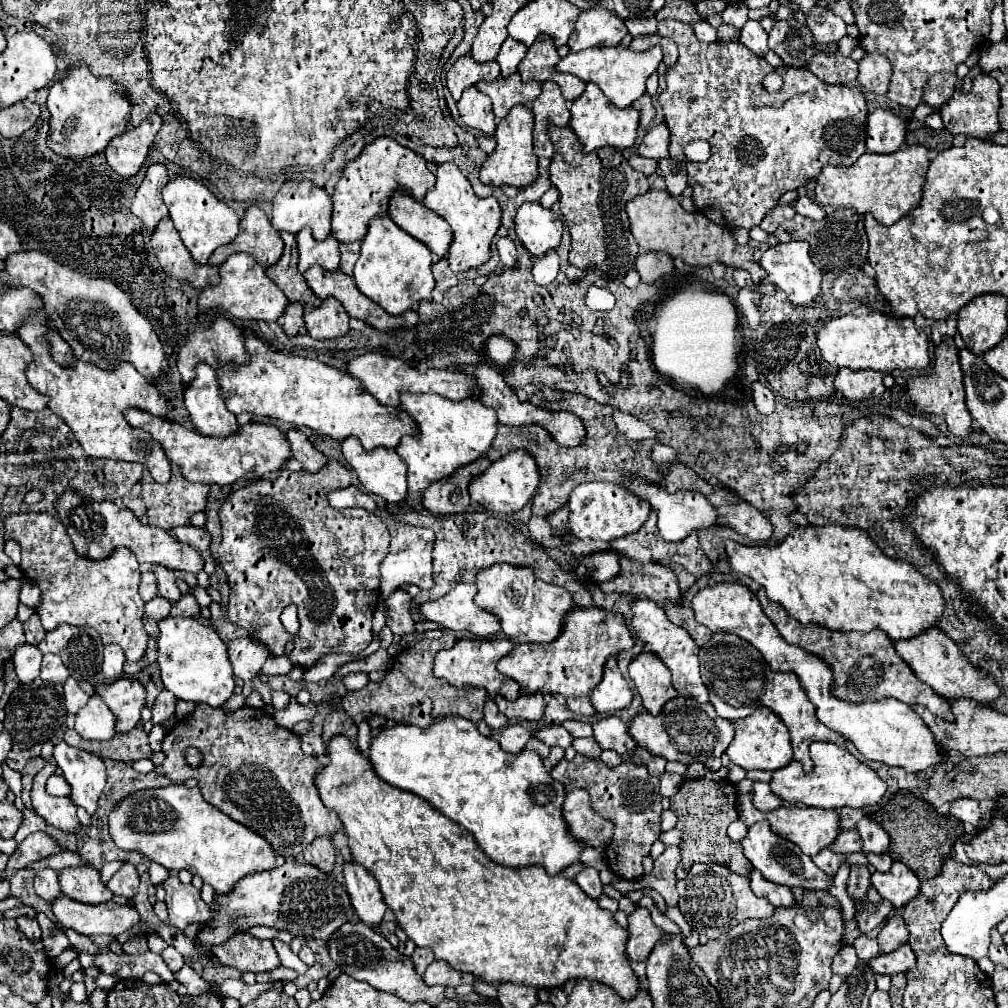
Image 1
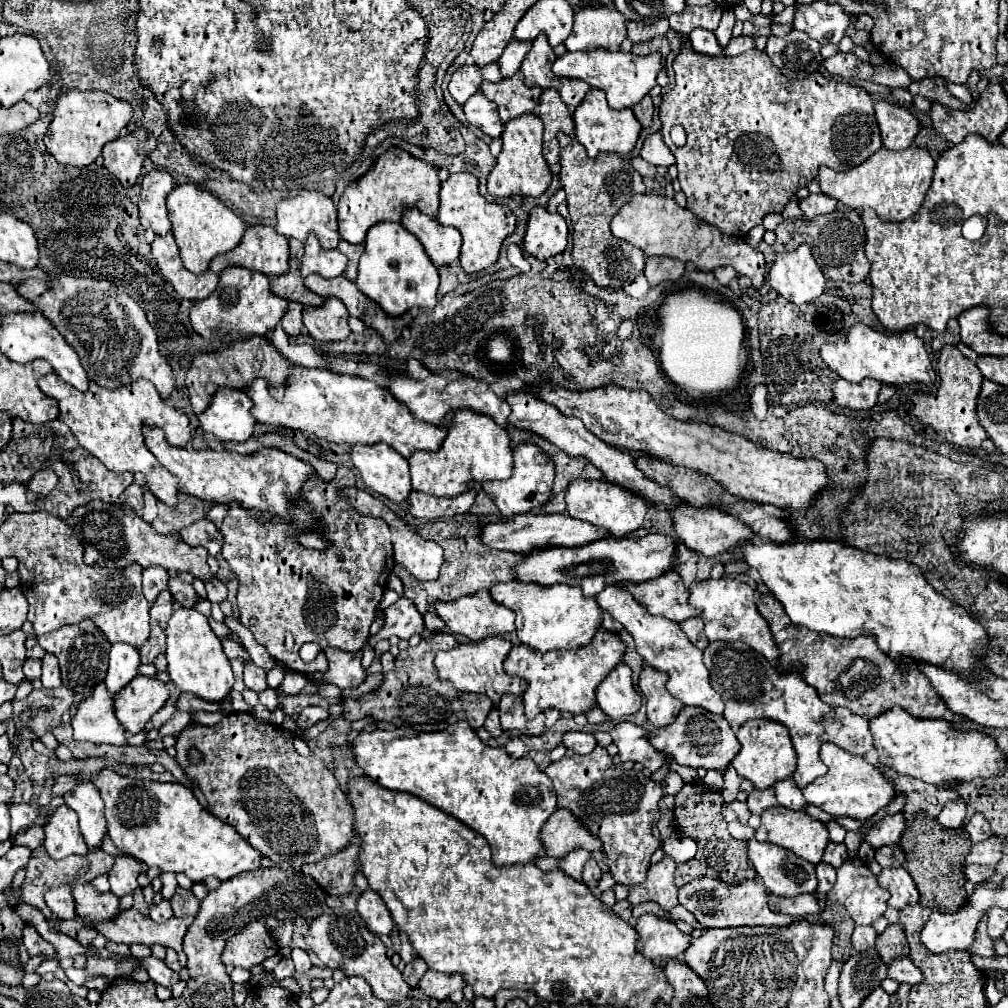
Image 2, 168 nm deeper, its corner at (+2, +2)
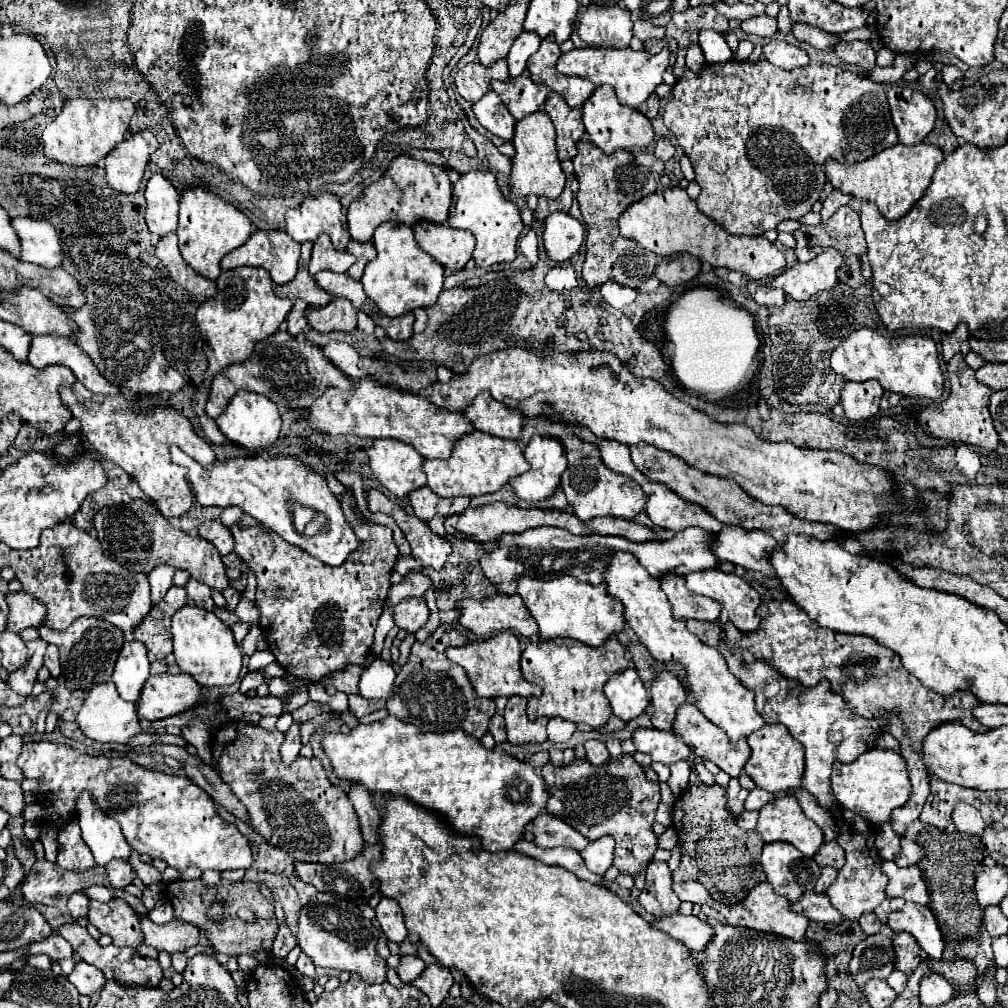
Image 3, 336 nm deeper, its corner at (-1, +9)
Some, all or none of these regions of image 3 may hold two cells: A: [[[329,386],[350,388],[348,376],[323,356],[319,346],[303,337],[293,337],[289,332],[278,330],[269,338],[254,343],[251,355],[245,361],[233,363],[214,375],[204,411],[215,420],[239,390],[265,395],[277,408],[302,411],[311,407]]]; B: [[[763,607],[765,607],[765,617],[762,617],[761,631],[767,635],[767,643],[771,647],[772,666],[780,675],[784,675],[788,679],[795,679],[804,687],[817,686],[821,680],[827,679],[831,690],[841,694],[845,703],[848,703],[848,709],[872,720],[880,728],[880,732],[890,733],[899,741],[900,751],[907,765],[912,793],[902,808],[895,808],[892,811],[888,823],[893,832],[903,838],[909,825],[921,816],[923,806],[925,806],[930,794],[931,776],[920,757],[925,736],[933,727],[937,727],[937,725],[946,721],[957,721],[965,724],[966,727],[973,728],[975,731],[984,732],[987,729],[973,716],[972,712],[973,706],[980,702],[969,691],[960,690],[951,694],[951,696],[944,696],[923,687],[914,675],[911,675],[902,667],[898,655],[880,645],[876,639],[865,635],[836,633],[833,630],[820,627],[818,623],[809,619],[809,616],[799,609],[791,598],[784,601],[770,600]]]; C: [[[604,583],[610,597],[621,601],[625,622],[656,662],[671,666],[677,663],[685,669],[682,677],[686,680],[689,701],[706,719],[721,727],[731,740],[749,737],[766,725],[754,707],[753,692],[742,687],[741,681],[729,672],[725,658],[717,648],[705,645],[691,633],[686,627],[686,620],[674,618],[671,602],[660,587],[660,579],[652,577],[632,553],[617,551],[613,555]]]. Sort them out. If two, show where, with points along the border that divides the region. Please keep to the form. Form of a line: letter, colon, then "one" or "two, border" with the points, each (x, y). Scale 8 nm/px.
A: one
B: one
C: one

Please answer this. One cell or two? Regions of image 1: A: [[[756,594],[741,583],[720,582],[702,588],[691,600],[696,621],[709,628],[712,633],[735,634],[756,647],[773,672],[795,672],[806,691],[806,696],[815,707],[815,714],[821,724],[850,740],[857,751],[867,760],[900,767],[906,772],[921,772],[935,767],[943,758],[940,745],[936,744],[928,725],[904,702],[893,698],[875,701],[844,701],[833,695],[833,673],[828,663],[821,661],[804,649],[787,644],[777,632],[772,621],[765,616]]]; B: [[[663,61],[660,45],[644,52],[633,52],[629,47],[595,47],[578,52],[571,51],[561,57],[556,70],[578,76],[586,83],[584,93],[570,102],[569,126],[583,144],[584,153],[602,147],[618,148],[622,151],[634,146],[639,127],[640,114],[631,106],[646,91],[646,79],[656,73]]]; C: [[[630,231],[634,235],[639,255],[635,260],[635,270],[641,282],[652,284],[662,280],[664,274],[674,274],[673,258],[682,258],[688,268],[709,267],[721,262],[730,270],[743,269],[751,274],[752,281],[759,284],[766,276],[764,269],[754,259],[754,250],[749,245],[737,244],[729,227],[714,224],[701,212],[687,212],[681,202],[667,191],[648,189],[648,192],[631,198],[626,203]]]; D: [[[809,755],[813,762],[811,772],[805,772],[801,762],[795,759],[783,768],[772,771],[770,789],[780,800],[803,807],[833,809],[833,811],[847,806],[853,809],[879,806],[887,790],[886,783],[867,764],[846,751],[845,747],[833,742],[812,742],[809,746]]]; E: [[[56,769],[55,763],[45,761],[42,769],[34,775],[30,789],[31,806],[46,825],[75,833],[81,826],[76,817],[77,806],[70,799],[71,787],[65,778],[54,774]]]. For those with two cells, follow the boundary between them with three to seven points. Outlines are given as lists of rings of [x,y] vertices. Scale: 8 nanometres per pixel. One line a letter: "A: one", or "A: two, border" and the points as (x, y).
A: one
B: two, border (586, 83), (595, 83), (617, 107), (630, 106)
C: two, border (640, 250), (661, 251), (667, 253), (672, 259)
D: one
E: two, border (53, 774), (45, 781), (45, 789), (52, 795), (69, 797)

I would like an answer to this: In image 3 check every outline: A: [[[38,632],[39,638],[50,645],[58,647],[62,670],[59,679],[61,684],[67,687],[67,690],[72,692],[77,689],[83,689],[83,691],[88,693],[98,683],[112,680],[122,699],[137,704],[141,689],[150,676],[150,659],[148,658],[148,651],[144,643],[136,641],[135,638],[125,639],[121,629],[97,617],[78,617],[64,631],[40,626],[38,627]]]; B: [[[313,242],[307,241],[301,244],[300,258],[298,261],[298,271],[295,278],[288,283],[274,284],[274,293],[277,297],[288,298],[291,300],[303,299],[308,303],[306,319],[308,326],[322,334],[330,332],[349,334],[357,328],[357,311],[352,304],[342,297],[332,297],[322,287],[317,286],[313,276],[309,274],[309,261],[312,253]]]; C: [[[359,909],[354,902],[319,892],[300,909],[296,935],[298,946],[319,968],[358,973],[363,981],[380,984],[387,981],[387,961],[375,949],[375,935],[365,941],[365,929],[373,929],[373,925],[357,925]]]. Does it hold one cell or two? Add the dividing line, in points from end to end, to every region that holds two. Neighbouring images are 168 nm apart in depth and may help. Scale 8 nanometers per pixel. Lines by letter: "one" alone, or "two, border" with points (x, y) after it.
A: two, border (125, 639), (115, 659), (111, 674), (112, 679)
B: two, border (332, 297), (327, 304), (308, 306)
C: one

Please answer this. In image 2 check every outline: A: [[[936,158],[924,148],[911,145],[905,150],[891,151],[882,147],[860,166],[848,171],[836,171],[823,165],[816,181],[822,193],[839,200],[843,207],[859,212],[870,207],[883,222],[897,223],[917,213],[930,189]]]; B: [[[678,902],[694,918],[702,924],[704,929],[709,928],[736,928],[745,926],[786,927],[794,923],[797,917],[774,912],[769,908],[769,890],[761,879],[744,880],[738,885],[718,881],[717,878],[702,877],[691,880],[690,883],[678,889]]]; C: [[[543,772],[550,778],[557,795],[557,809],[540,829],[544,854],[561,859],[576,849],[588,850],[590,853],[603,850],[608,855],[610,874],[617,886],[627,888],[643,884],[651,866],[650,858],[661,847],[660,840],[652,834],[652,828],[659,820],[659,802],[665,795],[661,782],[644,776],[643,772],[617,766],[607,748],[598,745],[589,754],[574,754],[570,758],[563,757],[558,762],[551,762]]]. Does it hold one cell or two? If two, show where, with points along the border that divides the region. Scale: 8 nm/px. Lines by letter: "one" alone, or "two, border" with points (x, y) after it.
A: one
B: one
C: two, border (557, 809), (567, 809), (601, 843), (601, 849)

